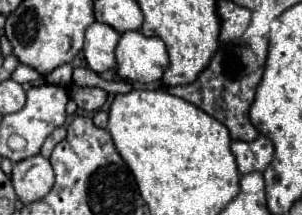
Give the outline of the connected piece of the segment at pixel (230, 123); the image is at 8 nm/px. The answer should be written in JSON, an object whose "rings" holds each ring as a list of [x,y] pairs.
{"rings":[[[243,41],[223,43],[219,45],[217,53],[211,57],[209,67],[193,83],[183,87],[167,87],[167,93],[197,105],[207,115],[221,121],[229,129],[233,141],[253,141],[259,133],[249,121],[249,109],[255,101],[255,91],[261,81],[261,75],[263,75],[263,65],[259,63],[255,51],[247,43]]]}

